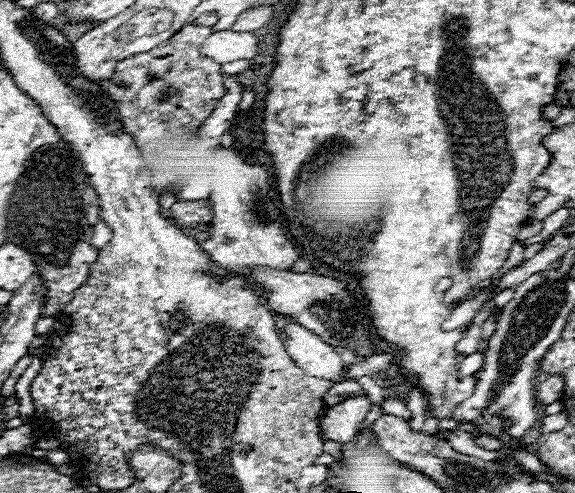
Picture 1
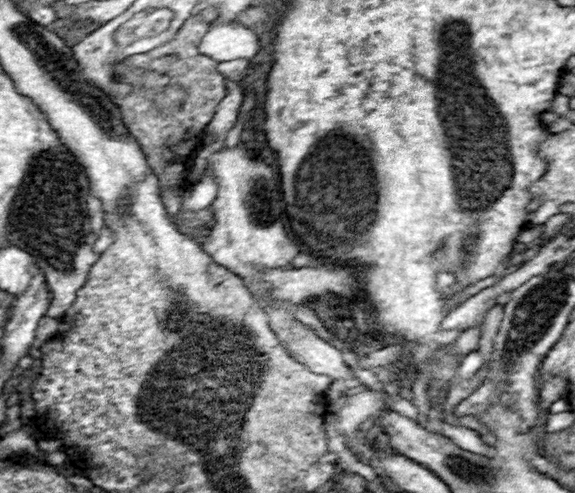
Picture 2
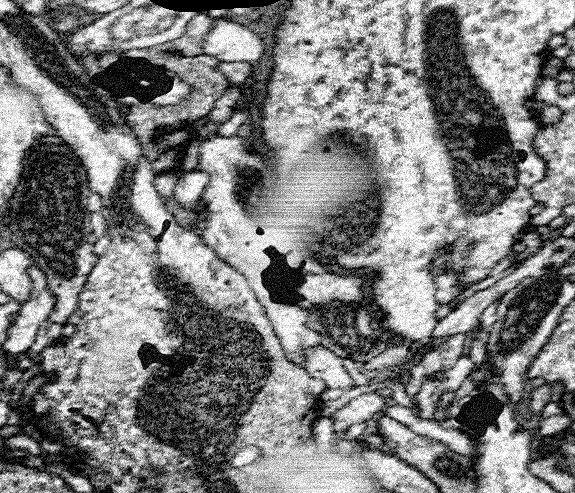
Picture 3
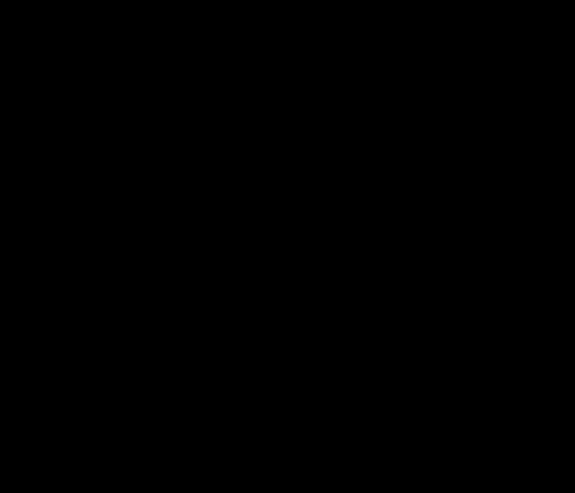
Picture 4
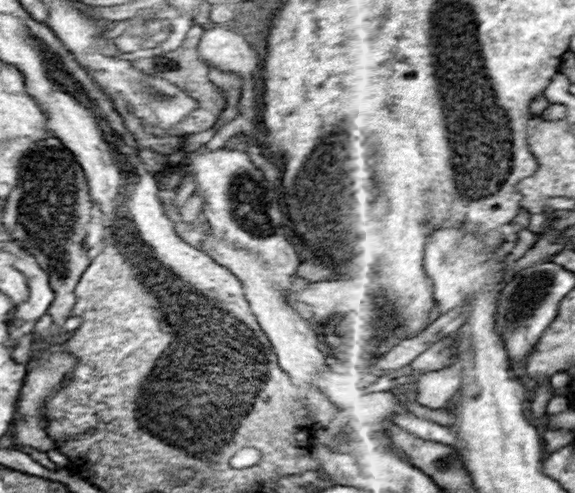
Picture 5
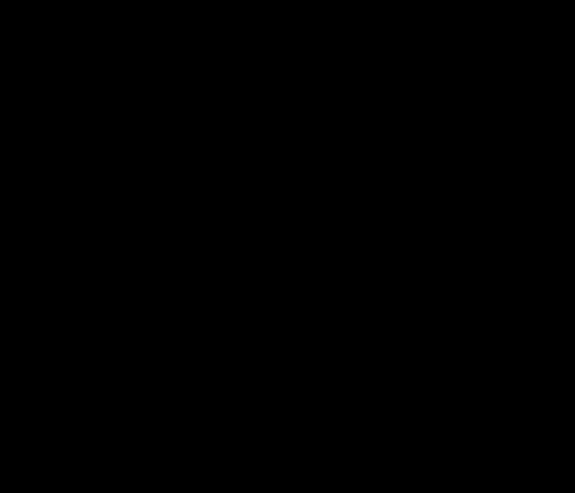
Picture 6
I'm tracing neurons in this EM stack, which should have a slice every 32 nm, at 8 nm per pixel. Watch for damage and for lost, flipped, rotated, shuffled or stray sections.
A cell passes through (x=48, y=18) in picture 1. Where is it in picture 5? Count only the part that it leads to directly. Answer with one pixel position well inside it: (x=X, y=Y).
(x=39, y=12)

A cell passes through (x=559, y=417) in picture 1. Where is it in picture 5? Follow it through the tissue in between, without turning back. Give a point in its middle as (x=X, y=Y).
(x=572, y=419)

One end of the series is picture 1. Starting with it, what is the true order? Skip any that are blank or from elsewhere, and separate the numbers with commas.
1, 2, 3, 5

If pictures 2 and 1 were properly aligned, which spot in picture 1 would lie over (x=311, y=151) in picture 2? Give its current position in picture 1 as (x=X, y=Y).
(x=309, y=155)

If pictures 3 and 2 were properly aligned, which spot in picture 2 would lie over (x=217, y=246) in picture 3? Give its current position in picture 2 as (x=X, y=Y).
(x=216, y=251)

